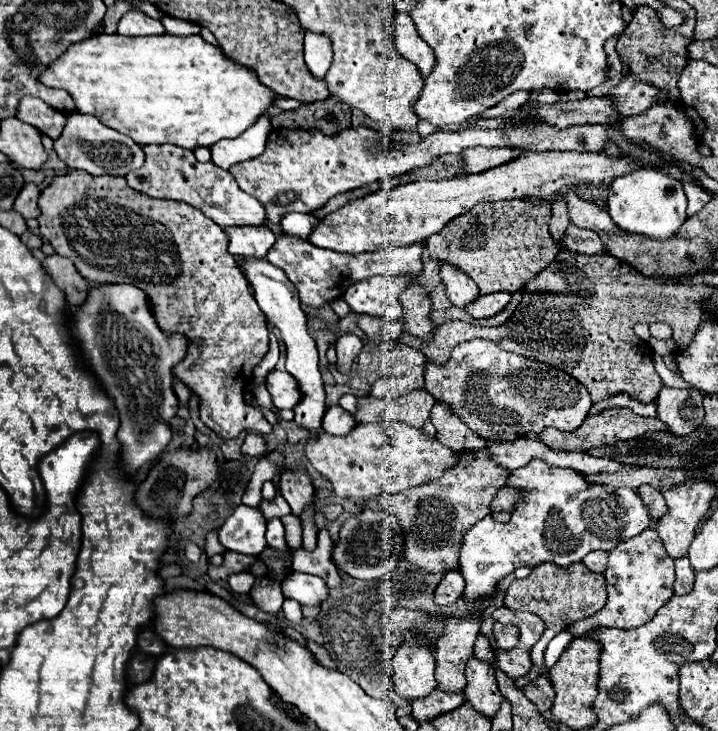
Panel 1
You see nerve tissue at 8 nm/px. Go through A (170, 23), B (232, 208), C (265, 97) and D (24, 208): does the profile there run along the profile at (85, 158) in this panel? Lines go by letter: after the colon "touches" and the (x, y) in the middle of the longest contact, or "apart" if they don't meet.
A: apart
B: touches (142, 162)
C: touches (109, 127)
D: apart

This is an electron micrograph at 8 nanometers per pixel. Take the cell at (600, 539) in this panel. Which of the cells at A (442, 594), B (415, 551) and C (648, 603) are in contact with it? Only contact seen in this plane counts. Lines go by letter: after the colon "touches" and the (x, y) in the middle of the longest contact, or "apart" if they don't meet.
A: touches (464, 582)
B: touches (463, 539)
C: touches (627, 539)

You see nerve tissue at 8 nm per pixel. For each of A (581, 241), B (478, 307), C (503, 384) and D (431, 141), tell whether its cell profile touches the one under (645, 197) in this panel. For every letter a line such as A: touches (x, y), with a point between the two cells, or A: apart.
A: apart
B: apart
C: apart
D: touches (663, 172)

